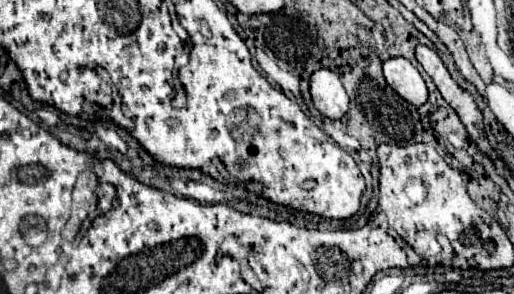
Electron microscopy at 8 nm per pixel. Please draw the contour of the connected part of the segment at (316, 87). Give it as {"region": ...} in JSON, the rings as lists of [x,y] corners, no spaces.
{"region":[[[317,70],[311,76],[311,98],[315,108],[331,118],[339,120],[349,112],[349,96],[337,74],[331,70]]]}

